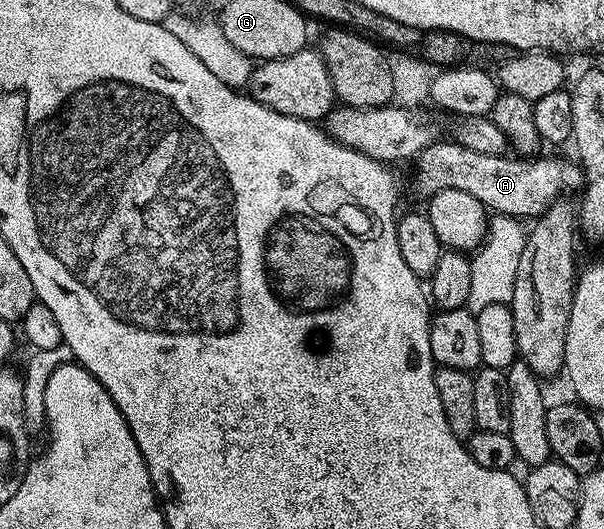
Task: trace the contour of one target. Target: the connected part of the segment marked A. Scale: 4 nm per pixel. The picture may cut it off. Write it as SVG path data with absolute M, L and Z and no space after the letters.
M456 142L429 144L415 157L417 163L417 192L422 198L434 196L439 190L463 190L463 194L471 194L479 198L490 213L514 218L536 218L545 213L557 200L562 199L565 192L575 193L584 185L585 176L579 163L572 159L560 160L557 156L538 155L536 158L514 158L512 155L496 156L495 154L478 154L467 146Z

